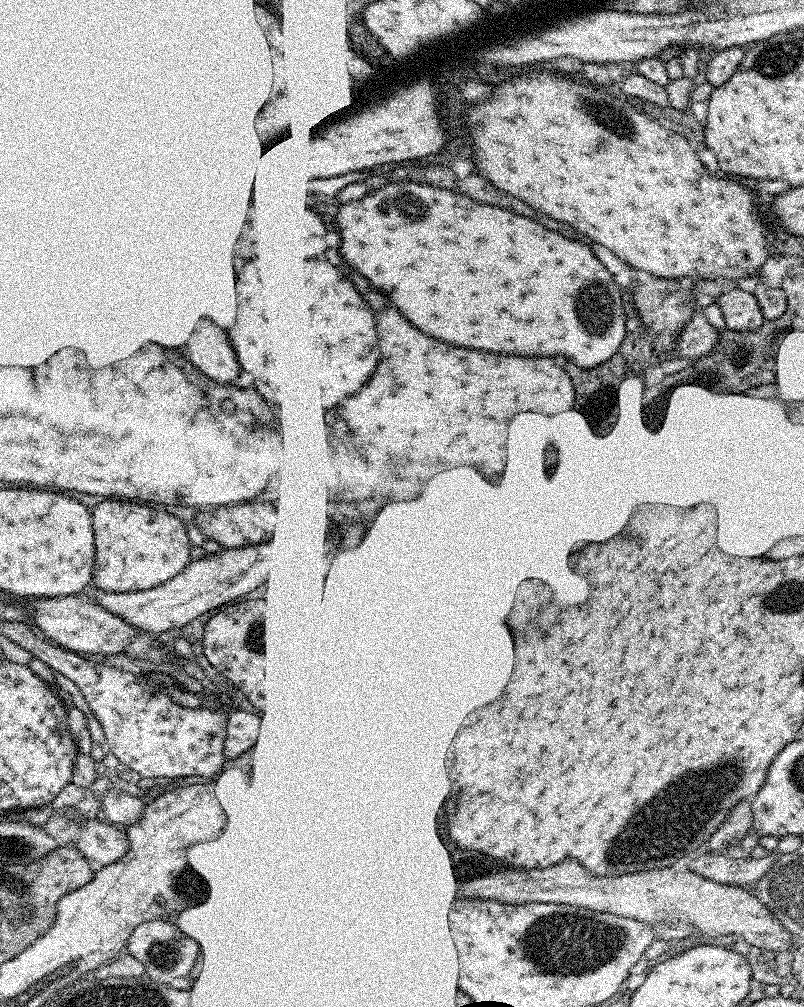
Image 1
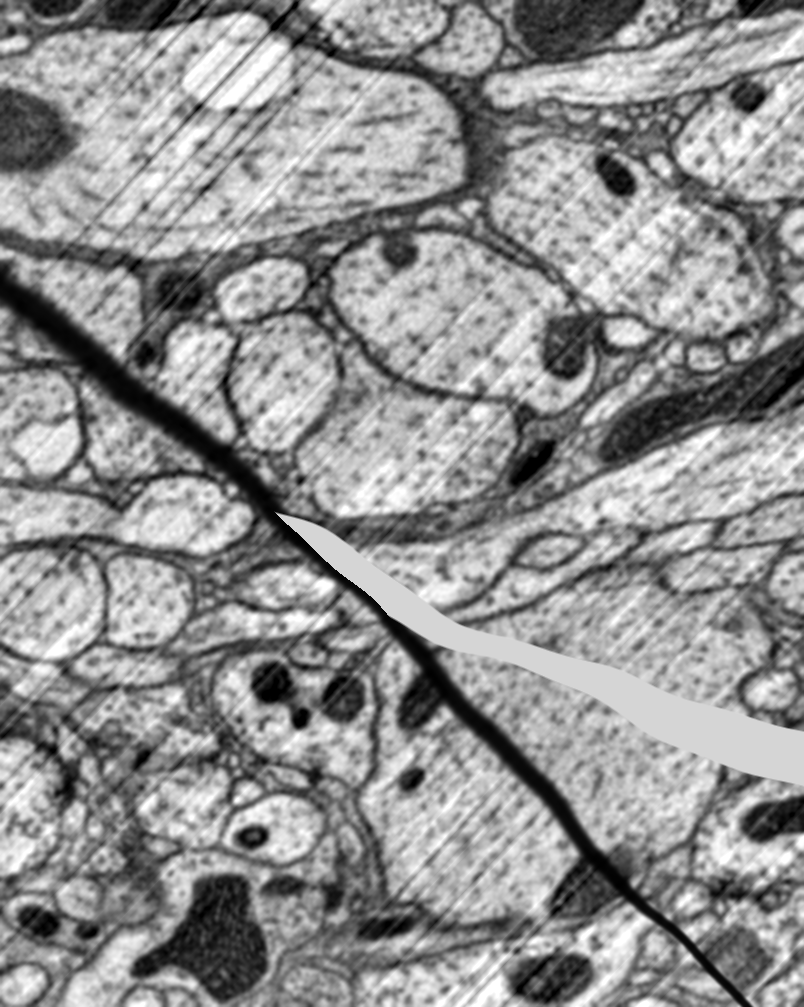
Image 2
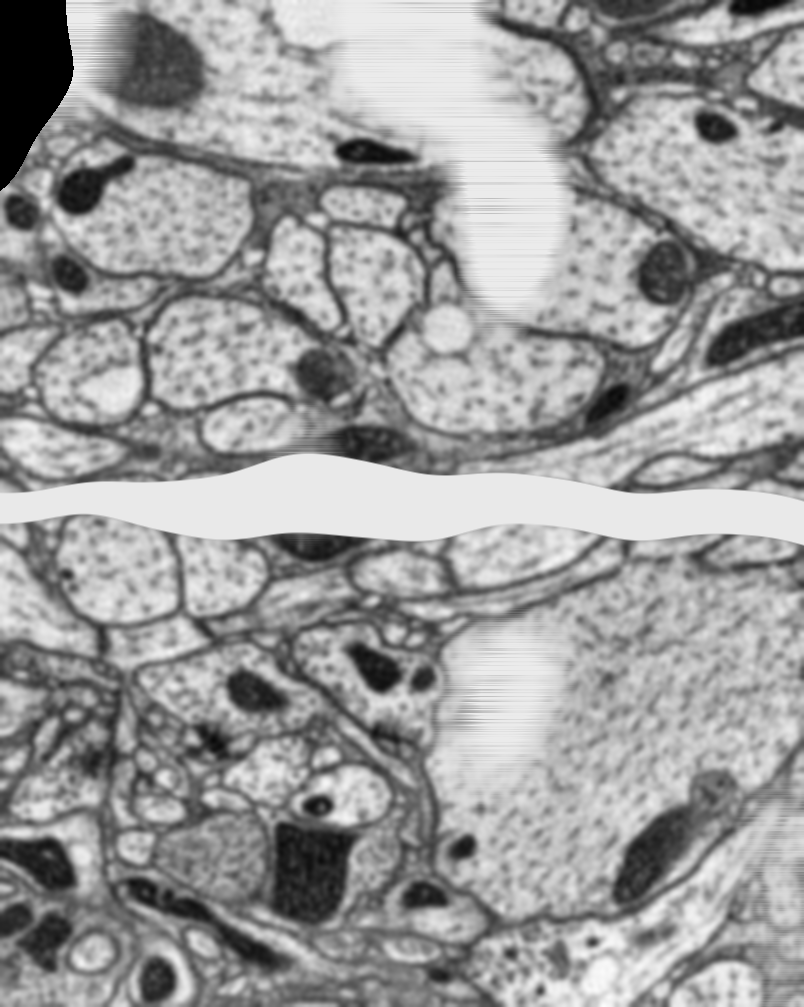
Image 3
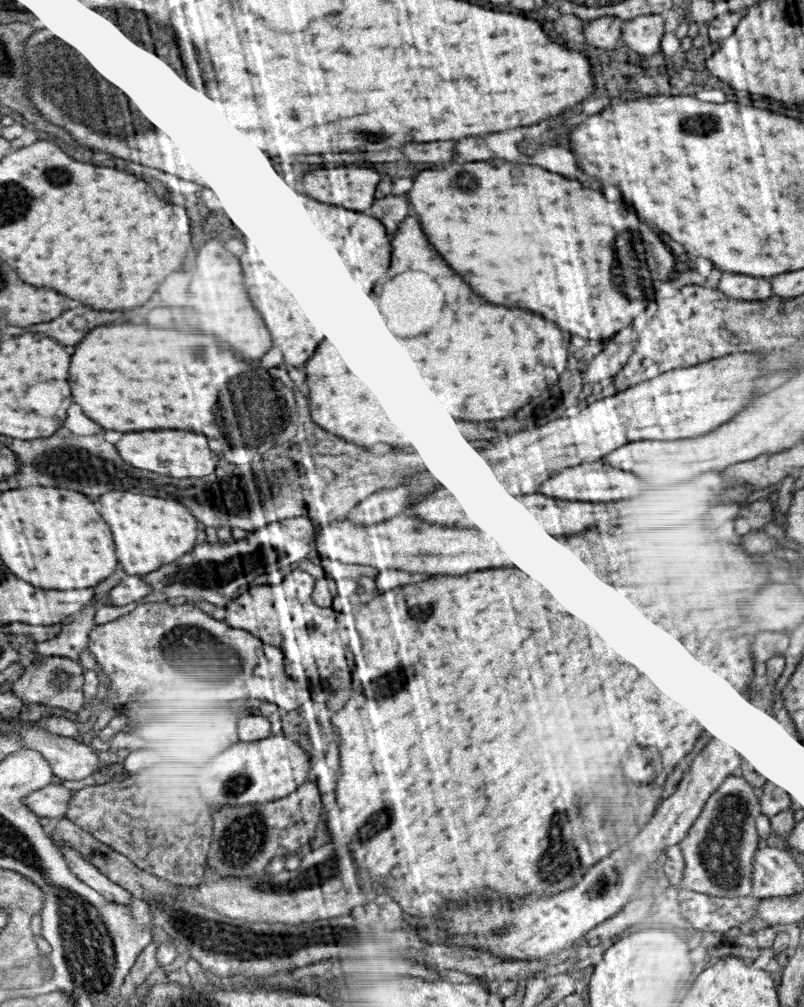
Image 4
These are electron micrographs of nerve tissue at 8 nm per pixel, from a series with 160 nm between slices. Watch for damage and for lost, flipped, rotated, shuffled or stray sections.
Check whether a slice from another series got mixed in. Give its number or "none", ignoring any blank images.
none

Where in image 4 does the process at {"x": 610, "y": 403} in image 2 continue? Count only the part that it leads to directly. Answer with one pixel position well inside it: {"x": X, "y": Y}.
{"x": 607, "y": 363}

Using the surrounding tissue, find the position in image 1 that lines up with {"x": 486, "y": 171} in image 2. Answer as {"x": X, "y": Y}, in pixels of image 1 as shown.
{"x": 502, "y": 128}

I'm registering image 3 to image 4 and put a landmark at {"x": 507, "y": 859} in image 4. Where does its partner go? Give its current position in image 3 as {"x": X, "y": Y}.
{"x": 569, "y": 901}

